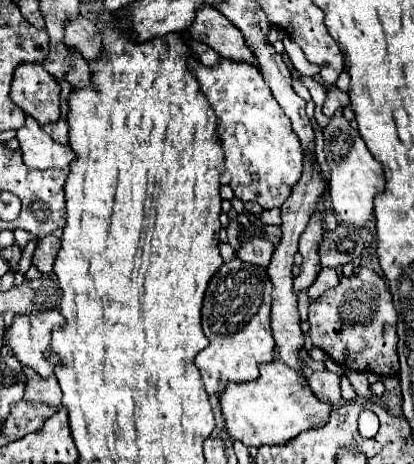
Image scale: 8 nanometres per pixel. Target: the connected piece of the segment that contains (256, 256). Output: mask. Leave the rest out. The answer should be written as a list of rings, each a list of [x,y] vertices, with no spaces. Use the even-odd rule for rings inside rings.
[[[259,237],[241,239],[241,245],[237,249],[237,257],[241,261],[253,263],[253,265],[261,265],[261,267],[269,265],[271,253],[273,253],[273,245],[265,237],[261,237],[261,239]]]

